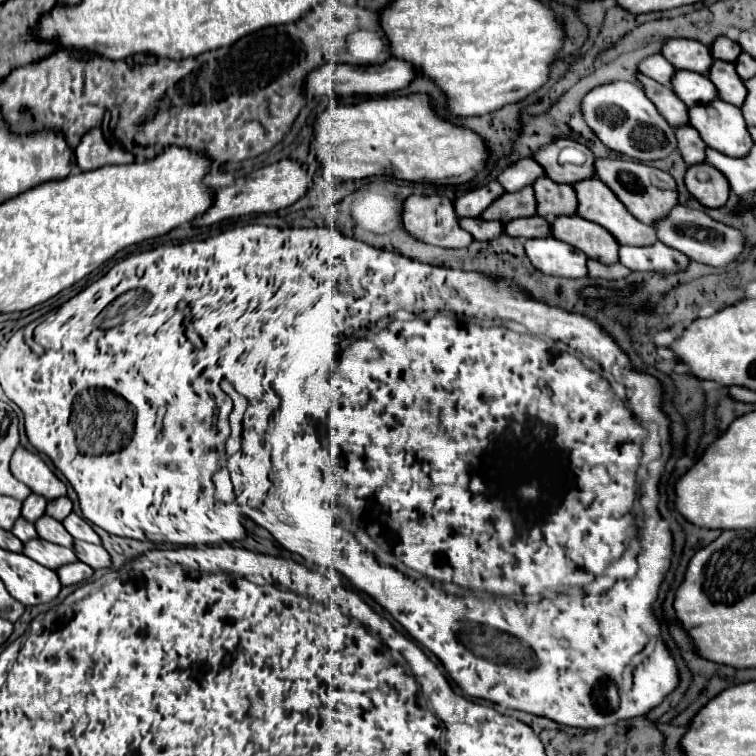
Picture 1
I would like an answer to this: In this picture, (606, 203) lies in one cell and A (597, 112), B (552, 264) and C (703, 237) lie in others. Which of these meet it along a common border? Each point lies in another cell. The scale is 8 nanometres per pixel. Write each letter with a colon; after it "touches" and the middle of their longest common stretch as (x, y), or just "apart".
A: apart
B: apart
C: touches (655, 232)

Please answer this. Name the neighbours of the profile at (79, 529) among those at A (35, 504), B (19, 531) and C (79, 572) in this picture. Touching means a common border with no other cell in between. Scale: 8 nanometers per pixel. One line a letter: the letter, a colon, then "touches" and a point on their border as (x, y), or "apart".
A: apart
B: apart
C: apart

